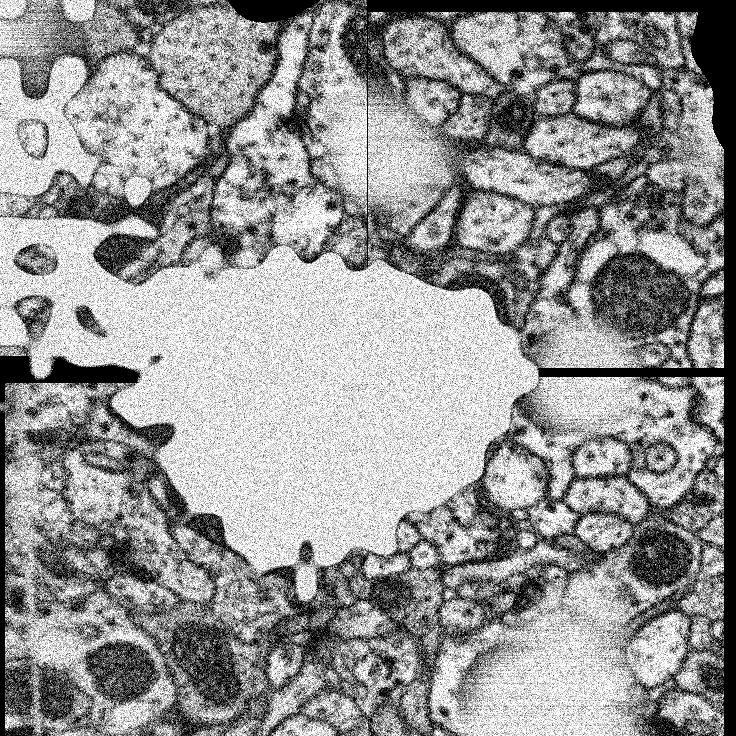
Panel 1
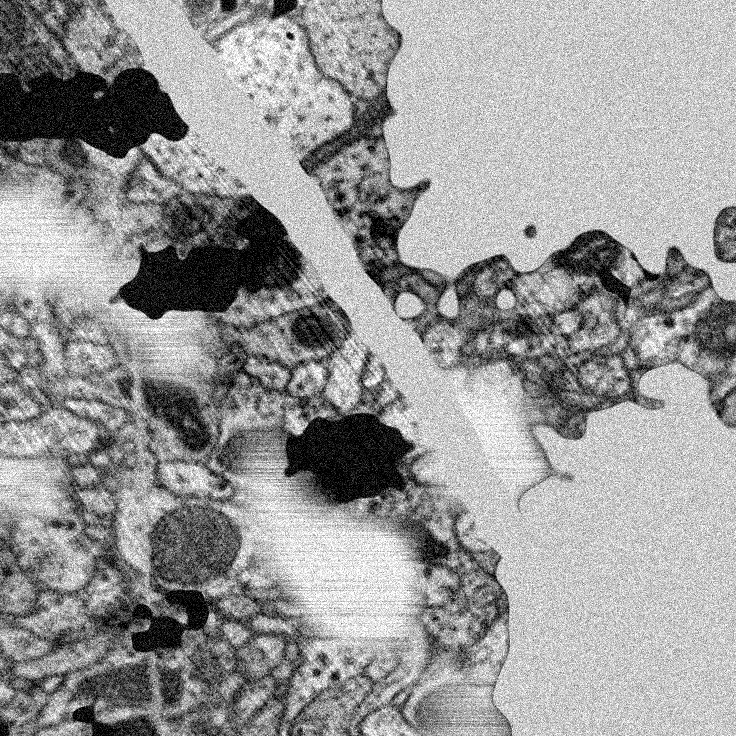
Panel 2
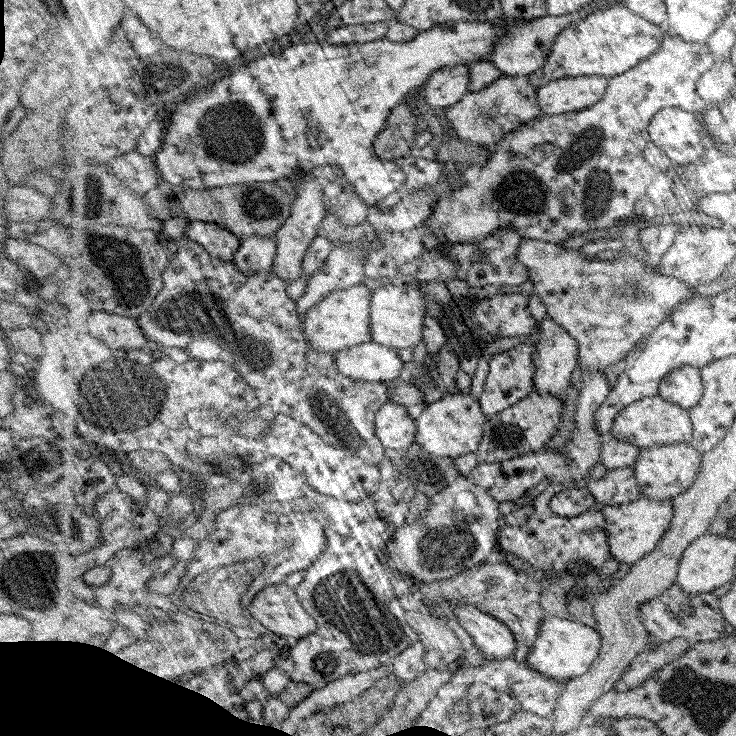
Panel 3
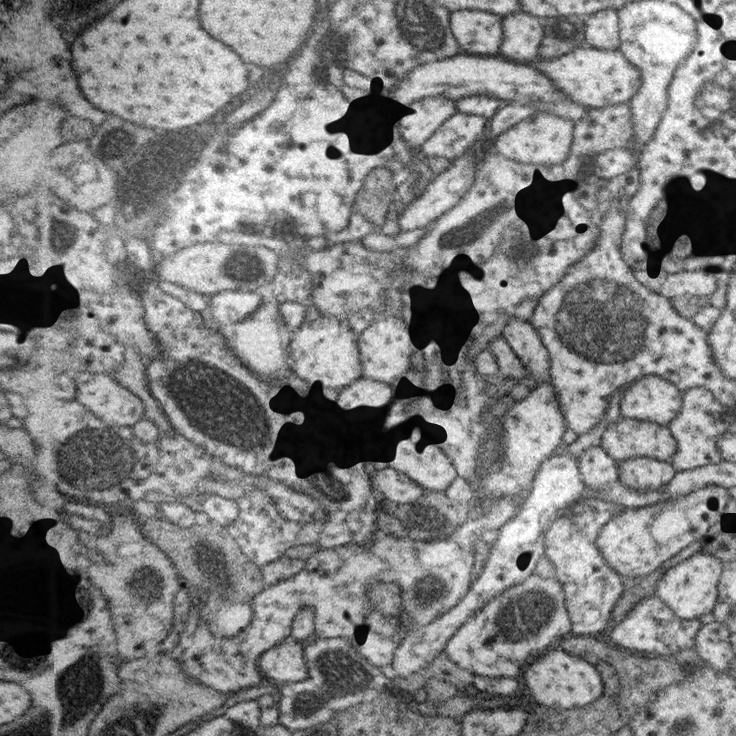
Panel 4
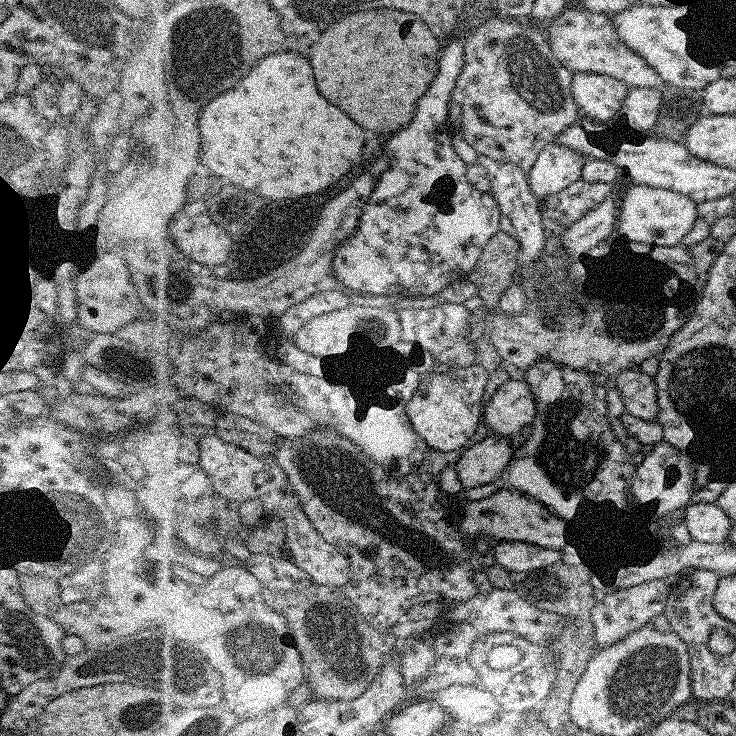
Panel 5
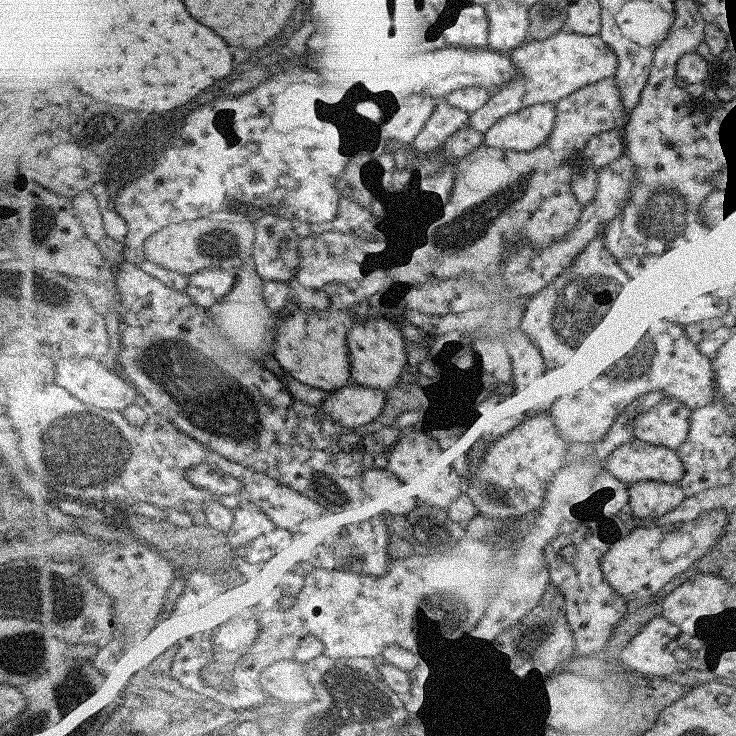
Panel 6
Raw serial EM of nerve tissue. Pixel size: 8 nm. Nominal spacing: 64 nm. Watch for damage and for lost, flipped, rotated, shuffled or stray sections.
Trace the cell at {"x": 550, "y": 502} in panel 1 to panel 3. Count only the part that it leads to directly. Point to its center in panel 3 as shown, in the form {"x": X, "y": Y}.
{"x": 615, "y": 453}

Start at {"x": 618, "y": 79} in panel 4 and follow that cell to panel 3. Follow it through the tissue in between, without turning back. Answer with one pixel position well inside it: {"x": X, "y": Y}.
{"x": 610, "y": 43}

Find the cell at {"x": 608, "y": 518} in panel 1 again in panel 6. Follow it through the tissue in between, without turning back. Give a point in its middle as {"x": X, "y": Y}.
{"x": 650, "y": 500}

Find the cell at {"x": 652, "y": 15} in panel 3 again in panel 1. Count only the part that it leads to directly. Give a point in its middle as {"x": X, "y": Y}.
{"x": 559, "y": 97}

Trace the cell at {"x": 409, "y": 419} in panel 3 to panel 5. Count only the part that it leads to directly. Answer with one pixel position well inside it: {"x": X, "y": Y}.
{"x": 519, "y": 556}

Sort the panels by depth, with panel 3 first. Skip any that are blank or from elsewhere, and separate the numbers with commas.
3, 2, 6, 4, 5, 1

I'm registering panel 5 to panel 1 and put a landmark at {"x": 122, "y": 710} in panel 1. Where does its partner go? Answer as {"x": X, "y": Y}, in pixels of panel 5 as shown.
{"x": 252, "y": 687}

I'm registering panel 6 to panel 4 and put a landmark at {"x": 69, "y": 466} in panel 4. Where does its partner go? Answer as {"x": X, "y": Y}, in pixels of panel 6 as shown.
{"x": 55, "y": 454}

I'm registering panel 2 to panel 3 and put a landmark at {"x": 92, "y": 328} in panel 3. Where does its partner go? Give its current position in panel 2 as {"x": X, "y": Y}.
{"x": 160, "y": 480}

